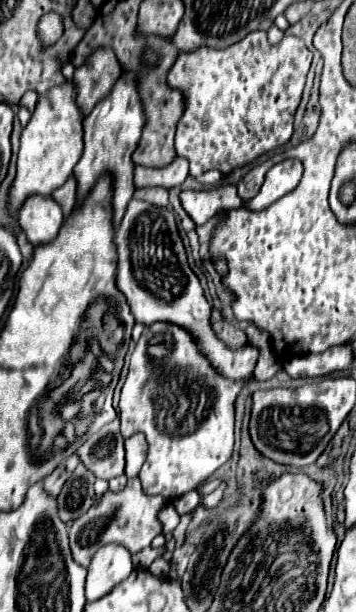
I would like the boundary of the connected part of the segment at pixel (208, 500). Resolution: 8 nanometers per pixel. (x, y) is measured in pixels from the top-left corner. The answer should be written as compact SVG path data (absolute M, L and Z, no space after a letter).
M223 481L215 491L202 498L200 505L207 510L214 509L219 504L225 489L227 489L227 483Z

